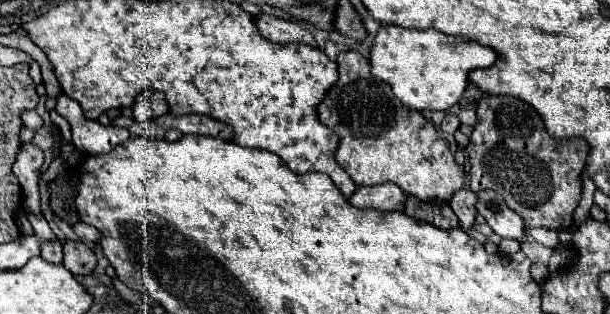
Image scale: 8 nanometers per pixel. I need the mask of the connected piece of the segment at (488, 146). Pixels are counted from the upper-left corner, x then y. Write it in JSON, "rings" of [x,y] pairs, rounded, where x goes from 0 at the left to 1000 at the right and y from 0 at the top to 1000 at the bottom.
{"rings":[[[793,303],[780,354],[784,392],[770,430],[764,500],[770,519],[770,602],[810,602],[846,672],[862,723],[928,736],[954,615],[954,538],[964,500],[957,436],[908,443],[872,334],[836,303]]]}

